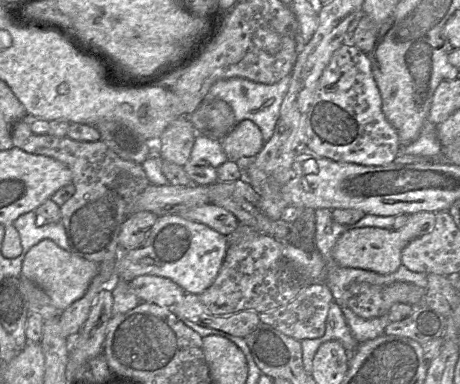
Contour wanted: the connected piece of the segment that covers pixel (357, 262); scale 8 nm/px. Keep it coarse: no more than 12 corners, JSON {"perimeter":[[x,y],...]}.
{"perimeter":[[434,212],[410,215],[399,229],[343,233],[333,258],[342,267],[395,272],[401,252],[429,234]]}

